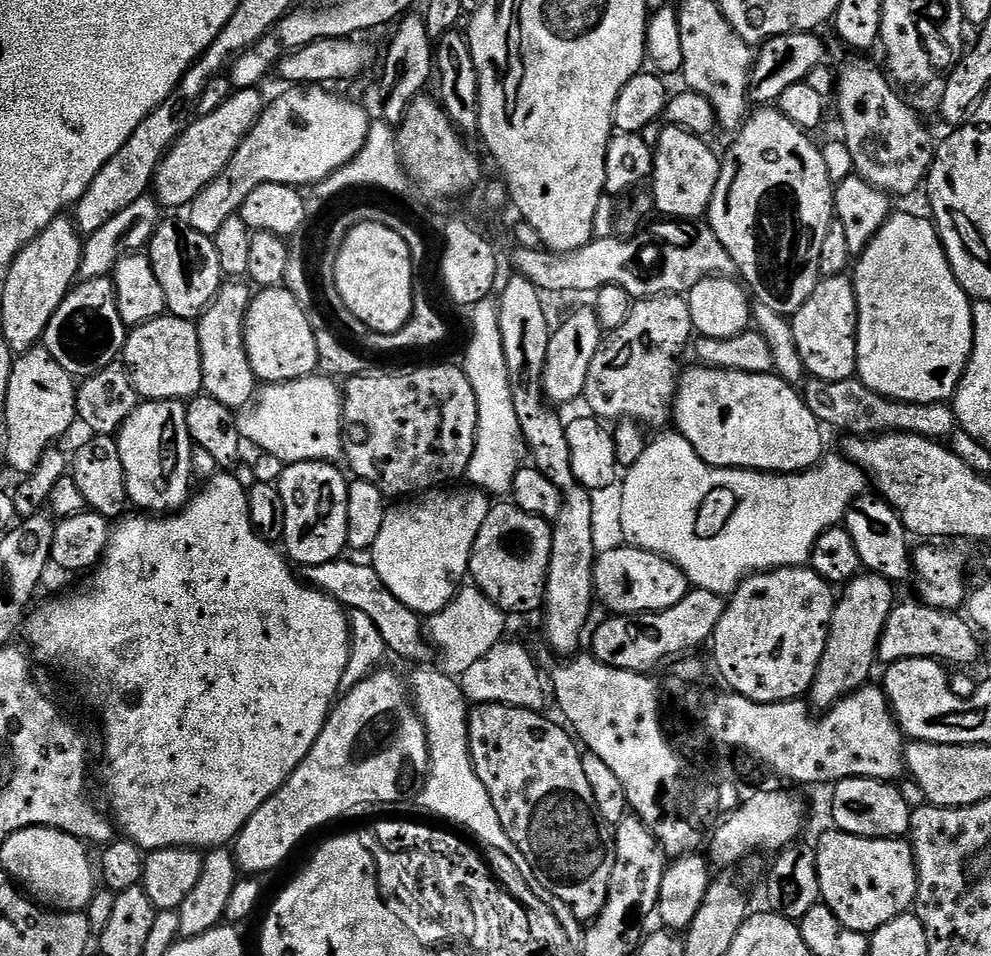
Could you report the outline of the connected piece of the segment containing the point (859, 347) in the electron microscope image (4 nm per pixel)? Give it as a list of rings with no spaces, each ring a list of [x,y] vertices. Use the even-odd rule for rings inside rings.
[[[900,212],[889,215],[887,222],[876,232],[871,242],[859,253],[854,264],[856,276],[856,376],[870,390],[885,396],[890,400],[901,400],[906,404],[943,404],[951,401],[956,395],[956,387],[964,377],[964,367],[972,353],[974,342],[974,322],[972,321],[972,305],[967,292],[962,290],[958,278],[948,261],[948,255],[944,252],[944,243],[940,241],[940,233],[937,232],[935,223],[927,215],[915,216],[912,212]]]

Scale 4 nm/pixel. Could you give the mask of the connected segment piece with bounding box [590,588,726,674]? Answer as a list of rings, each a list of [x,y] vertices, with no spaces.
[[[692,588],[678,602],[678,606],[670,606],[670,610],[661,612],[645,612],[643,616],[609,615],[596,628],[592,636],[591,655],[606,666],[614,666],[618,670],[655,673],[659,664],[672,660],[675,656],[687,657],[695,648],[700,648],[711,641],[714,630],[722,618],[726,600],[721,593]]]

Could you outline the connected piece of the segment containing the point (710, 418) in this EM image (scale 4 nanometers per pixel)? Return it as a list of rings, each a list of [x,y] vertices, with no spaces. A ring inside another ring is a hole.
[[[695,366],[681,375],[672,401],[671,419],[675,431],[684,436],[698,455],[713,468],[743,468],[754,472],[787,474],[805,472],[821,463],[825,455],[824,436],[819,420],[810,414],[803,395],[772,372],[727,372]]]

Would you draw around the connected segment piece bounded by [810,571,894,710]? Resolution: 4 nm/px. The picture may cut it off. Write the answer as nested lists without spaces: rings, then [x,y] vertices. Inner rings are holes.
[[[865,571],[843,585],[841,594],[832,609],[832,624],[828,627],[826,650],[818,662],[816,677],[810,689],[810,704],[813,709],[827,710],[844,696],[856,692],[869,683],[868,675],[872,667],[877,667],[876,651],[880,645],[880,635],[886,626],[886,618],[892,613],[893,581]]]

